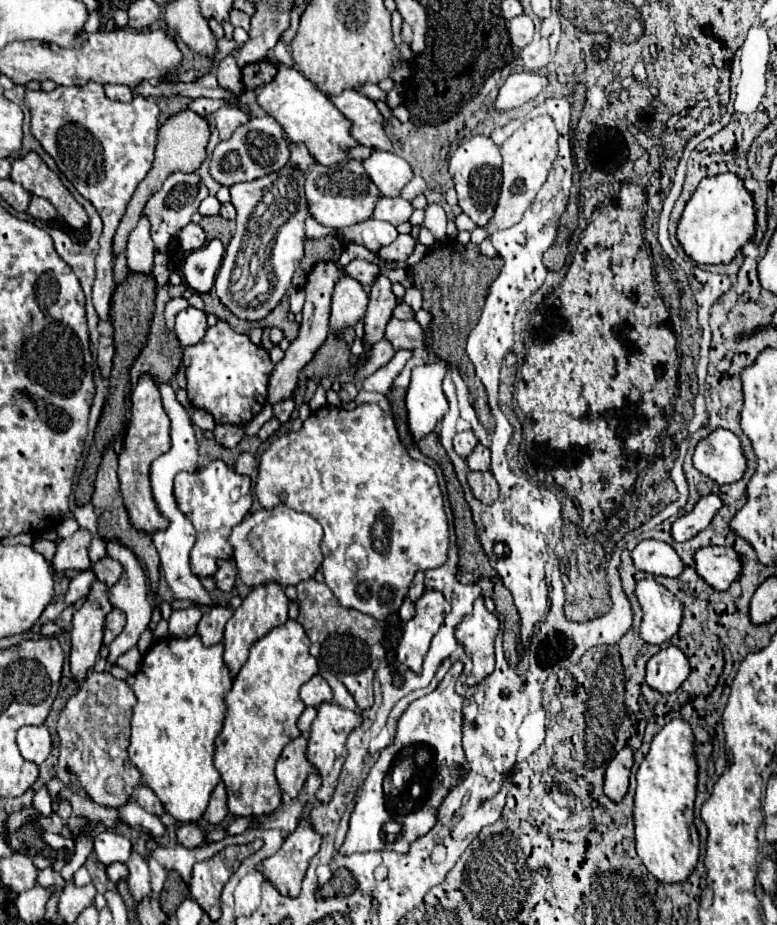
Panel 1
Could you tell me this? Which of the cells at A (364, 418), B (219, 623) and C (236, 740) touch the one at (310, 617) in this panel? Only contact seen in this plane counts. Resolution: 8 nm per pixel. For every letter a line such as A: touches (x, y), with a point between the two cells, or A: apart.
A: touches (349, 607)
B: apart
C: touches (309, 643)

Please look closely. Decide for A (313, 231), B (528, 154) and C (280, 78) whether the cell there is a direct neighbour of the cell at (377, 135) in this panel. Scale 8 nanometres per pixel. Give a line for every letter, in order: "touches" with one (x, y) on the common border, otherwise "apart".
A: apart
B: apart
C: touches (346, 117)

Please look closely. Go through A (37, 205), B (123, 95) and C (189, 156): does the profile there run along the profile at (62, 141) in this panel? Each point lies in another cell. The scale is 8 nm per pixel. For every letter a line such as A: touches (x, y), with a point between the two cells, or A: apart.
A: apart
B: touches (116, 100)
C: touches (136, 188)

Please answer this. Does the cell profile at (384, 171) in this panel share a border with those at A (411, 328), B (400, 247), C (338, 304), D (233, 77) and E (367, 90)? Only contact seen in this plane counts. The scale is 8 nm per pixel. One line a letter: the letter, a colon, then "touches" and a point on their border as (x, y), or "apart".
A: apart
B: apart
C: apart
D: apart
E: apart

